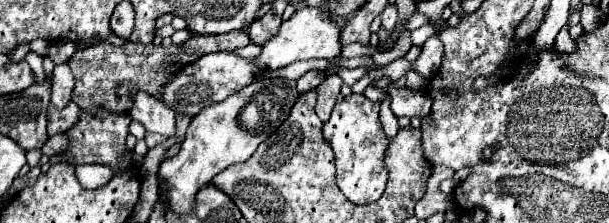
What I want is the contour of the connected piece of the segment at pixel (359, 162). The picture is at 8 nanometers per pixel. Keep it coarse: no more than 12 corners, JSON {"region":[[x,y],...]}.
{"region":[[349,95],[323,135],[337,185],[373,203],[387,183],[379,101]]}

